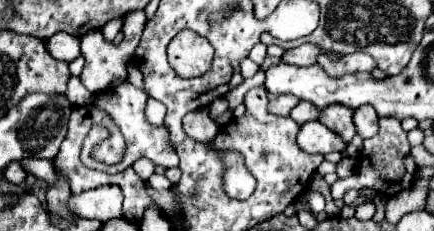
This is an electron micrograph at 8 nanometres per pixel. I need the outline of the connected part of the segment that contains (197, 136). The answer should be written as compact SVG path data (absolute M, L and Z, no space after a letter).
M199 108L199 110L189 112L183 118L183 128L185 128L187 136L197 142L209 142L219 132L219 124L215 120L211 120L207 108Z

